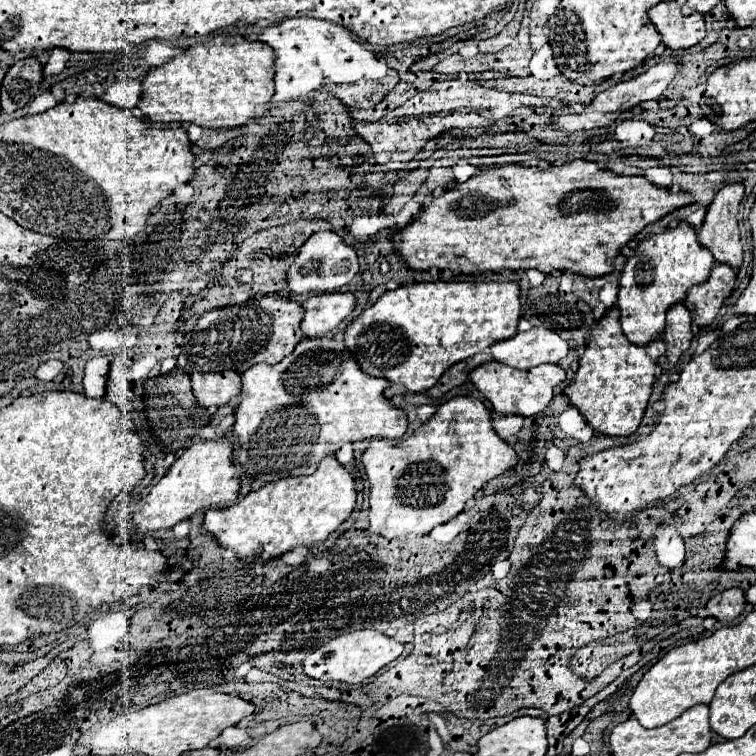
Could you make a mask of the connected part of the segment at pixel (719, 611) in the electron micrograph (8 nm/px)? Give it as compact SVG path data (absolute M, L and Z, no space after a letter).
M734 587L734 589L722 591L720 595L712 597L706 605L706 611L710 617L718 619L720 623L730 623L744 611L744 605L746 605L744 591Z

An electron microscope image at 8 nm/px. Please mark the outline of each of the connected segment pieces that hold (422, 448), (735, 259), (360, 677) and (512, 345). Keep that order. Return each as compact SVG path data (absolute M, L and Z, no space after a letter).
M452 397L438 411L422 423L418 431L406 437L406 445L394 441L370 441L370 447L362 455L362 463L370 481L370 531L382 537L402 537L408 533L424 535L430 533L436 525L450 521L474 495L494 477L500 477L504 471L514 469L518 463L516 451L498 437L492 427L492 415L480 399L472 397Z
M734 183L720 189L706 211L698 241L712 251L716 263L726 263L732 269L742 265L742 245L738 231L738 207L744 197L744 185Z
M362 629L362 631L350 631L344 633L316 651L312 651L304 661L302 669L308 677L320 679L320 681L340 681L340 683L362 683L368 677L376 675L380 669L384 669L388 663L398 659L404 651L404 645L386 637L380 631L374 629Z
M532 327L512 339L490 347L496 361L514 369L530 369L542 363L558 363L568 355L568 343L548 327Z

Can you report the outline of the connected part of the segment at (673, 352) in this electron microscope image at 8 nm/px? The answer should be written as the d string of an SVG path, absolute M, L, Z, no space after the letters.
M678 303L674 305L668 315L666 315L666 331L664 331L664 341L668 351L658 359L658 365L664 371L670 371L676 367L676 363L680 361L682 353L690 347L692 343L692 319L688 309Z

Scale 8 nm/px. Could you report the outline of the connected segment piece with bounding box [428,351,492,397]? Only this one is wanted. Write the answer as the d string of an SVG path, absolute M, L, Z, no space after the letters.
M484 351L484 353L478 353L478 355L470 357L470 359L466 359L466 361L460 361L460 363L456 363L456 365L452 365L450 369L444 371L444 375L442 375L442 377L438 379L438 383L428 391L428 395L430 395L430 397L442 397L442 395L448 393L452 387L462 385L464 379L466 379L478 365L482 365L482 363L486 363L486 361L490 361L490 359L492 359L490 351Z

